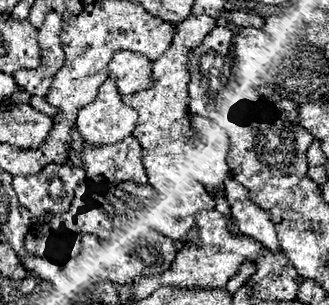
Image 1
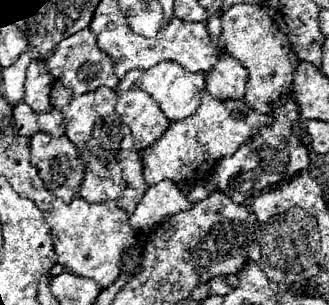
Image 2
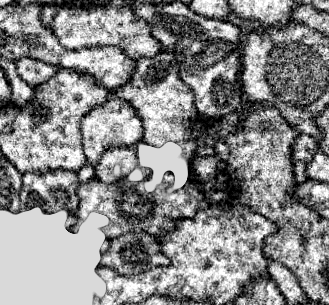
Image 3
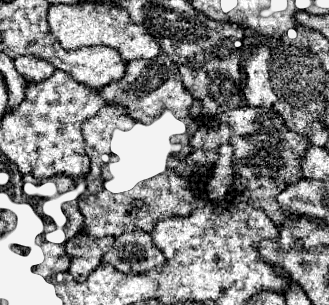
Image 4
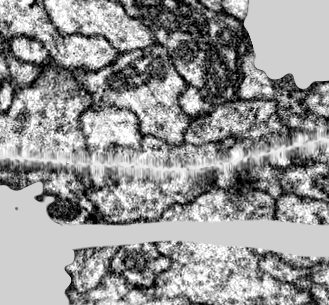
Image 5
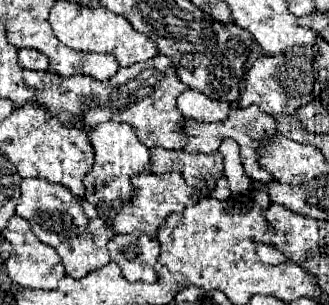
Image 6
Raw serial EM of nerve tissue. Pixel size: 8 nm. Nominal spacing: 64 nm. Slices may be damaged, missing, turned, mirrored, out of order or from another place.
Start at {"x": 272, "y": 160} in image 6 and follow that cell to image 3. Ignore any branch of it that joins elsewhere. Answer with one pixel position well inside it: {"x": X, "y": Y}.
{"x": 322, "y": 168}

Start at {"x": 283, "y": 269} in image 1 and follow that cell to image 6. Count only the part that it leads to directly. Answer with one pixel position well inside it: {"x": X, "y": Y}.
{"x": 258, "y": 304}

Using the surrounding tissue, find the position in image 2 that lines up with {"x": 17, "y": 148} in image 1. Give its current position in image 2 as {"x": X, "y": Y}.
{"x": 116, "y": 17}

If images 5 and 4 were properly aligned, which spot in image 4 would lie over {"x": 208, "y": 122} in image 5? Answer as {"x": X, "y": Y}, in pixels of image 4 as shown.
{"x": 213, "y": 126}

